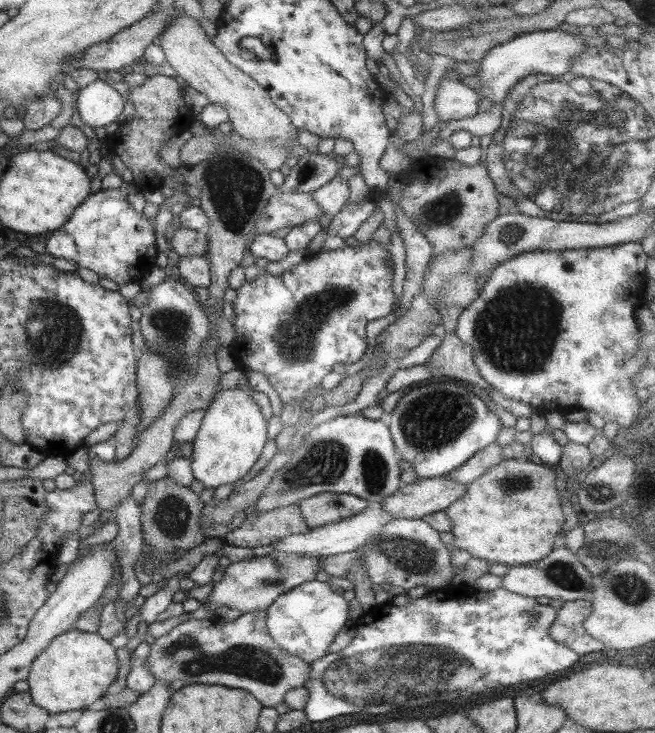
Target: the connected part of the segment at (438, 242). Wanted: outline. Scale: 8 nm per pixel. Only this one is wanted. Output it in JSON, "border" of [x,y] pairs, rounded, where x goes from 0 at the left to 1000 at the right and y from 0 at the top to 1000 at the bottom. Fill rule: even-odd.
{"border":[[[655,210],[631,218],[620,243],[609,237],[609,284],[634,311],[658,333],[658,349],[682,341],[715,338],[734,322],[740,307],[760,293],[759,266],[740,224],[710,226],[692,217],[655,216]]]}

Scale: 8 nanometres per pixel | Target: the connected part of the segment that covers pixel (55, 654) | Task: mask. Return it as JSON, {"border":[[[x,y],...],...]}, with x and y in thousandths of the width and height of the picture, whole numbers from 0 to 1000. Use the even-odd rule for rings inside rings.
{"border":[[[108,857],[78,872],[75,880],[47,903],[44,921],[40,926],[46,958],[70,969],[75,975],[102,970],[121,973],[159,948],[165,940],[163,937],[177,926],[179,913],[180,906],[179,896],[176,895],[176,884],[163,873],[151,868],[147,862],[131,864]]]}

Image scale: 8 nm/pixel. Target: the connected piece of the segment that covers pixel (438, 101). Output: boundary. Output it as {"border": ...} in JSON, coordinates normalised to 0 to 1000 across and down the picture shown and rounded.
{"border":[[[675,106],[669,112],[661,135],[663,153],[669,164],[685,168],[733,153],[724,123],[695,108]]]}

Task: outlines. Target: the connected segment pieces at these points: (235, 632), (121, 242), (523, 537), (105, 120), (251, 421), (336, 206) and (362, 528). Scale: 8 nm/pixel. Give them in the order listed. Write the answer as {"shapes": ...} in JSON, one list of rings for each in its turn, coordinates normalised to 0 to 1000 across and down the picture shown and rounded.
{"shapes":[[[[405,832],[371,835],[353,847],[340,846],[330,838],[310,846],[285,843],[229,879],[221,902],[224,914],[229,914],[237,929],[261,932],[276,928],[285,933],[334,933],[347,939],[368,939],[395,955],[402,965],[429,962],[438,941],[463,936],[473,909],[420,879],[405,846]]],[[[185,258],[153,259],[137,265],[115,282],[105,299],[67,330],[72,347],[84,352],[111,355],[118,366],[133,366],[151,379],[179,387],[212,383],[218,374],[235,366],[241,345],[237,314],[218,289],[209,289],[192,276]]],[[[768,626],[750,636],[722,658],[713,659],[707,678],[678,696],[689,712],[692,744],[713,752],[719,760],[742,764],[747,769],[771,769],[776,774],[820,767],[837,759],[846,748],[846,734],[853,730],[850,726],[855,726],[861,711],[846,653],[843,636],[820,634],[800,626]]],[[[153,108],[124,119],[116,128],[121,164],[140,176],[179,166],[177,161],[185,156],[189,142],[185,130]]],[[[365,531],[334,532],[311,562],[301,593],[293,602],[290,641],[310,666],[330,667],[369,653],[389,633],[406,598],[406,578],[395,557]]],[[[513,239],[499,251],[489,254],[476,263],[478,276],[493,286],[493,293],[485,300],[493,311],[504,304],[510,292],[515,292],[521,281],[528,277],[533,269],[531,255],[531,246]]],[[[562,689],[557,696],[551,696],[551,698],[536,704],[536,707],[527,707],[516,714],[505,712],[481,722],[472,722],[463,729],[429,734],[415,746],[423,753],[444,753],[444,756],[469,756],[469,759],[490,760],[536,753],[563,734],[571,734],[579,727],[583,715],[597,711],[597,708],[600,708],[597,701],[591,701],[585,693],[580,693],[577,689]]]]}

